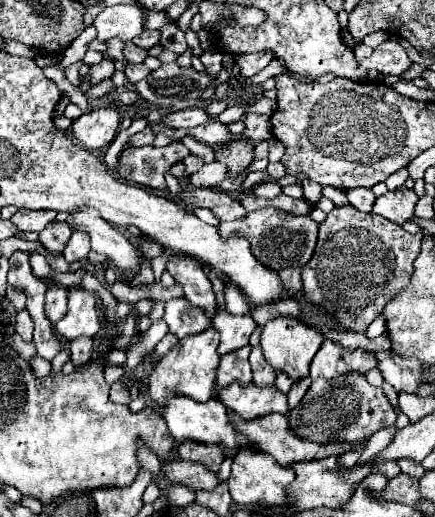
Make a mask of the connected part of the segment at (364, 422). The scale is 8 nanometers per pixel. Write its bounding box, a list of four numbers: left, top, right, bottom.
[289,375,397,441]

